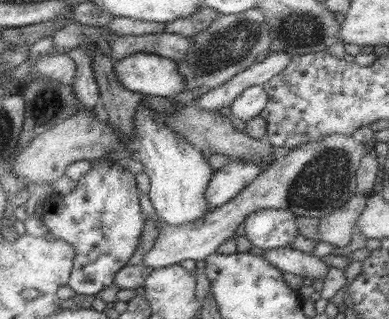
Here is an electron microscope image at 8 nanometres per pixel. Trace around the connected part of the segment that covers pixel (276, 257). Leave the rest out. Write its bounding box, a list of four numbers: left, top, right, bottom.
[264,247,330,282]

